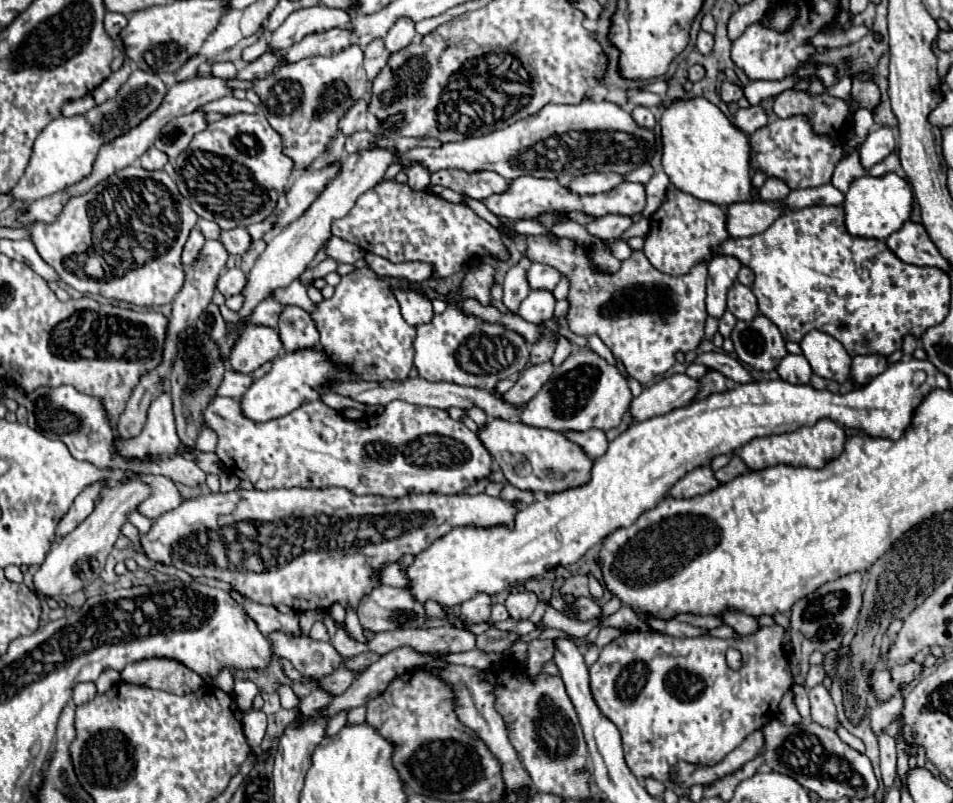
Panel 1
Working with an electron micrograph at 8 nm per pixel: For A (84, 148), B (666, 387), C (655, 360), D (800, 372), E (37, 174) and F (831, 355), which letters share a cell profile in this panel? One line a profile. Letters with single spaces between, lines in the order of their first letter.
A E
B
C
D
F

